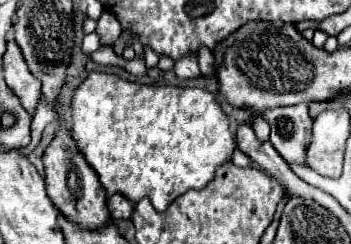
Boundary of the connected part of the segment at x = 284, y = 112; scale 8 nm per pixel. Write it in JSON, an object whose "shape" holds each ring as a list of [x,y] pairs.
{"shape":[[[248,105],[242,107],[250,117],[252,125],[256,117],[262,117],[270,125],[270,143],[274,149],[286,159],[304,163],[304,149],[308,145],[308,137],[312,135],[312,117],[308,115],[308,105],[292,105],[292,107],[274,107],[254,113]]]}

